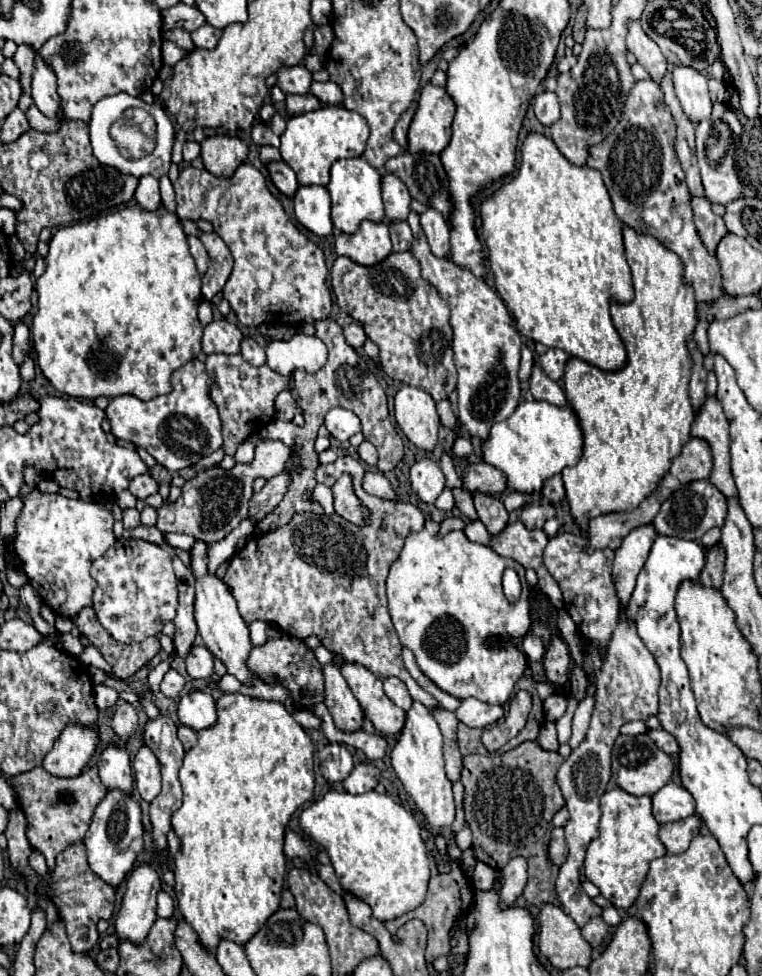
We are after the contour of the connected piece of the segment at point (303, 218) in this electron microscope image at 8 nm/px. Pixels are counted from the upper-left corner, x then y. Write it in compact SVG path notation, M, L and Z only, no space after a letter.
M300 187L294 195L294 215L298 223L314 235L328 237L334 231L330 217L330 193L326 187Z

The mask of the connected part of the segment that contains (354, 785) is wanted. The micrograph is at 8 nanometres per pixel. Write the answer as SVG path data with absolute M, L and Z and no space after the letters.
M360 763L352 769L352 773L342 781L342 787L352 793L352 795L360 795L360 793L368 793L376 787L380 777L380 771L374 765L366 765Z

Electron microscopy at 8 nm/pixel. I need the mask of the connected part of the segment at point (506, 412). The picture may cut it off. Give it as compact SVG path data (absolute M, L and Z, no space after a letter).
M410 211L408 225L414 233L412 255L420 261L422 277L430 281L450 307L450 323L454 329L454 361L458 369L458 421L468 433L482 443L490 437L490 425L504 421L514 413L520 399L520 345L522 339L510 325L510 313L498 293L490 289L482 279L474 277L468 269L454 265L448 257L440 259L430 251L426 235L420 227L420 215Z

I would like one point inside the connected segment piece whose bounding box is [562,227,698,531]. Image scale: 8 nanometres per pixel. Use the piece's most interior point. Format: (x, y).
(635, 421)

